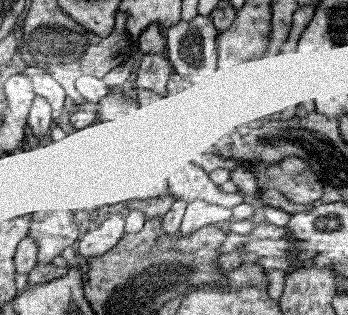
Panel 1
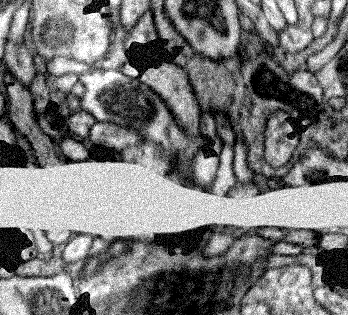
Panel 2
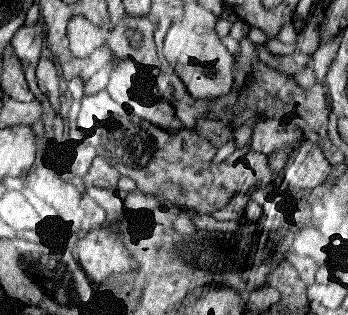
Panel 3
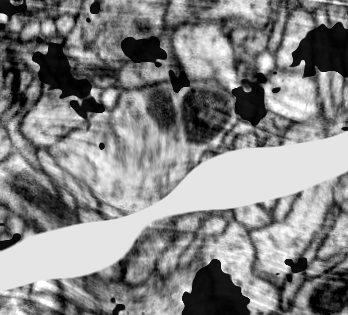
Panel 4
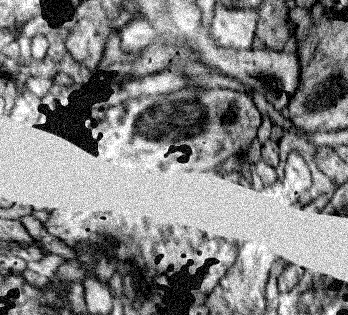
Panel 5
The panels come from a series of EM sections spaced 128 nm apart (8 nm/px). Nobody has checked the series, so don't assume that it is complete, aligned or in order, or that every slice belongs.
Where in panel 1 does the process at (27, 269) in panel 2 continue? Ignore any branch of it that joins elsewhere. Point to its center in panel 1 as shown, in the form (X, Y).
(46, 274)

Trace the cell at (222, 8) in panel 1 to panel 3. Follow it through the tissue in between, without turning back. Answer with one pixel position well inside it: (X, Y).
(291, 65)

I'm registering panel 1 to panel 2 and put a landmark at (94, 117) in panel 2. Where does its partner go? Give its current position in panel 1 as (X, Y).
(87, 119)

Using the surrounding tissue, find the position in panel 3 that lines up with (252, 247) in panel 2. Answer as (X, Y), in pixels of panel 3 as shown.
(251, 228)

